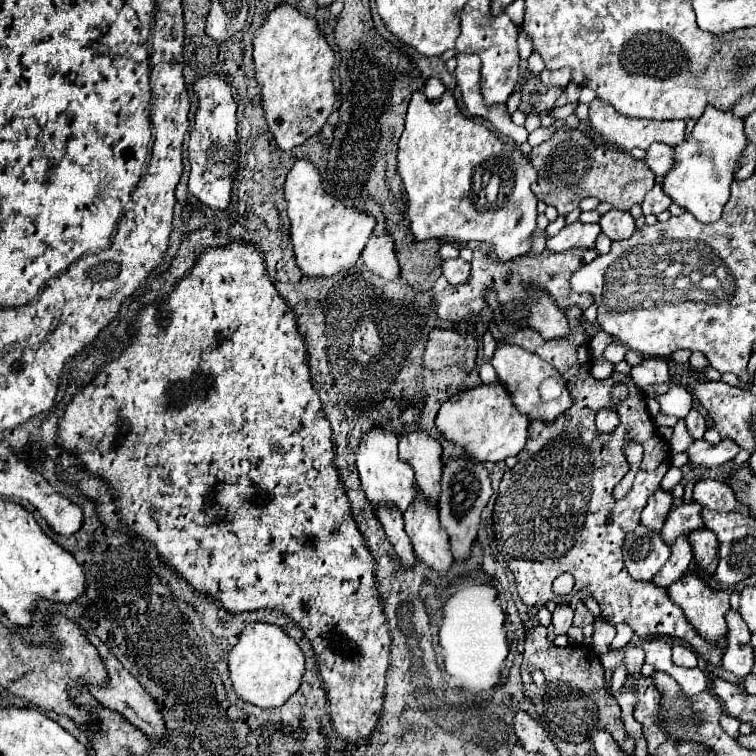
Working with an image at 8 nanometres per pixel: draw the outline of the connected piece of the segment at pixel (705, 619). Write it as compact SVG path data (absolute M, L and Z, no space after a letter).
M686 573L682 575L678 581L674 581L668 587L668 595L670 599L684 611L686 619L690 621L690 625L698 631L698 635L710 643L722 643L726 639L726 613L730 611L730 603L728 603L728 591L716 591L710 589L698 575L694 573Z

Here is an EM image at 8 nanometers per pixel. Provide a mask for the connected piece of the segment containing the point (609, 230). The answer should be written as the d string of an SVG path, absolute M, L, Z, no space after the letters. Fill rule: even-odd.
M610 209L606 215L602 215L600 227L602 227L602 233L610 237L612 241L628 239L636 231L632 215L626 211L618 211L618 209Z

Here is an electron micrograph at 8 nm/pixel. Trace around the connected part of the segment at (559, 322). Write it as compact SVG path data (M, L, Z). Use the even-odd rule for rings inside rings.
M540 293L538 303L530 309L528 325L532 329L536 329L546 341L572 337L568 319L564 317L564 313L556 307L556 303L546 293Z

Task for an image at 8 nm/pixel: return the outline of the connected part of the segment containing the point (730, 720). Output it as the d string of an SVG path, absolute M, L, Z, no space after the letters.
M722 715L722 717L720 717L720 725L722 725L722 729L724 729L732 739L738 739L738 735L740 735L740 731L738 731L740 721L738 721L738 719L734 719L734 717L730 717L730 715Z

